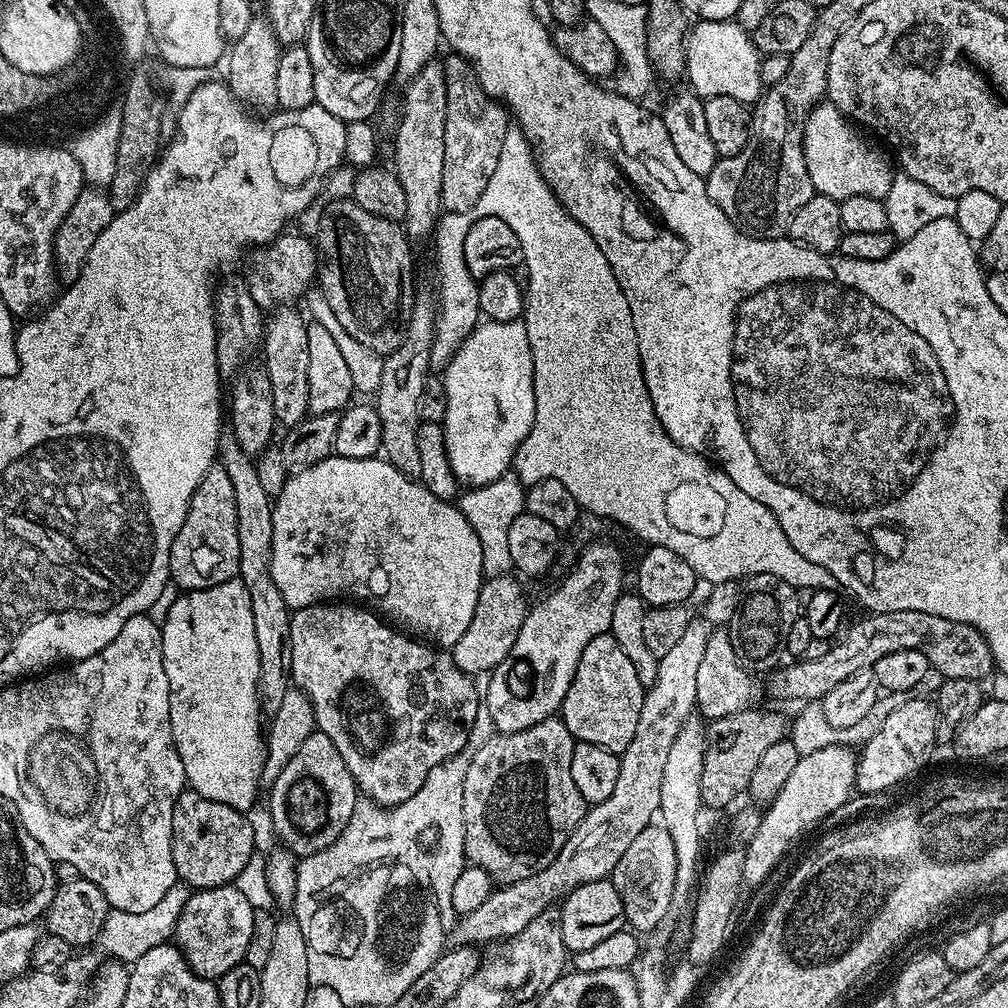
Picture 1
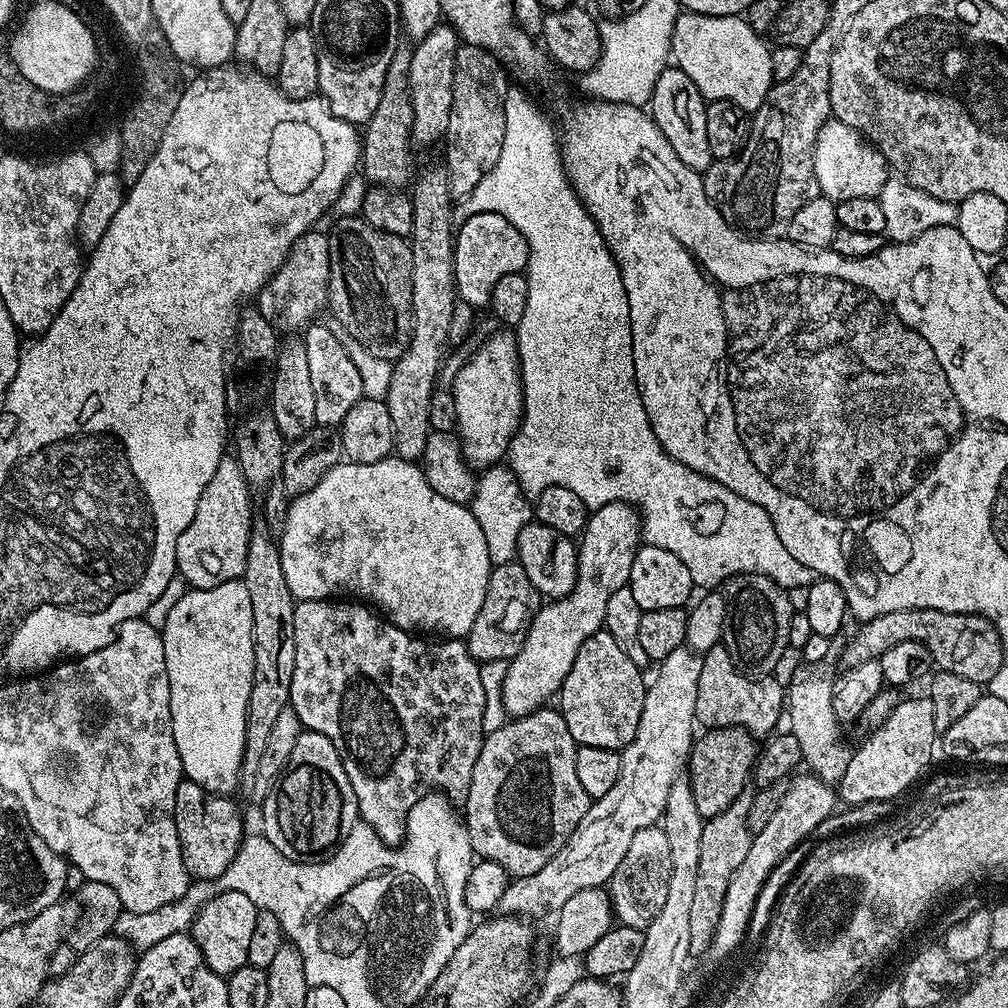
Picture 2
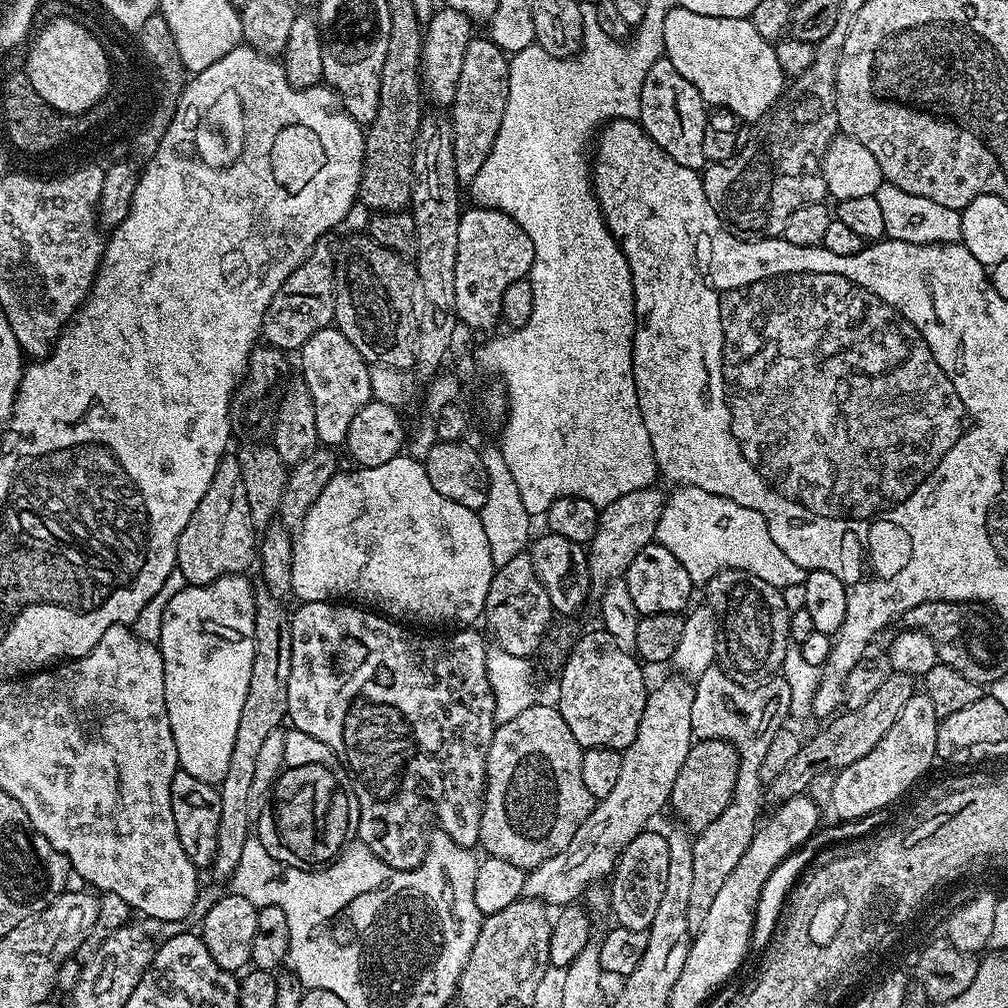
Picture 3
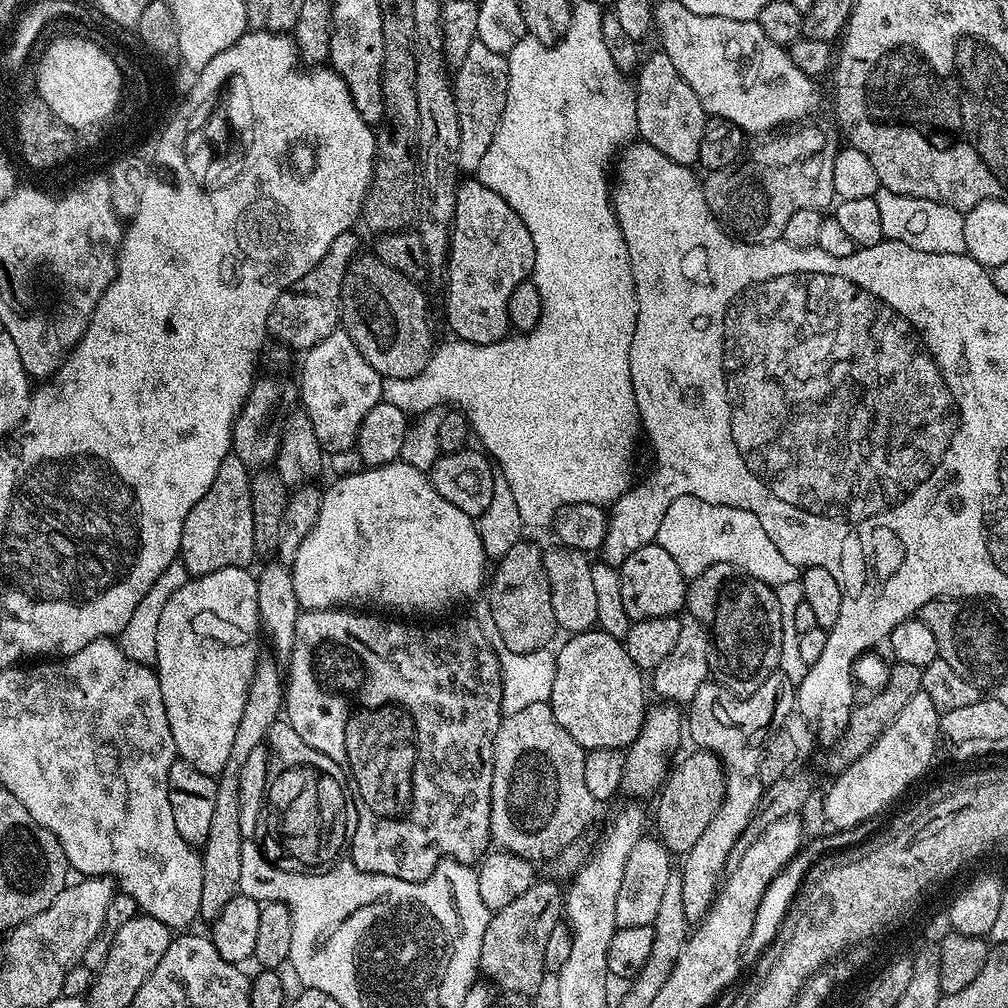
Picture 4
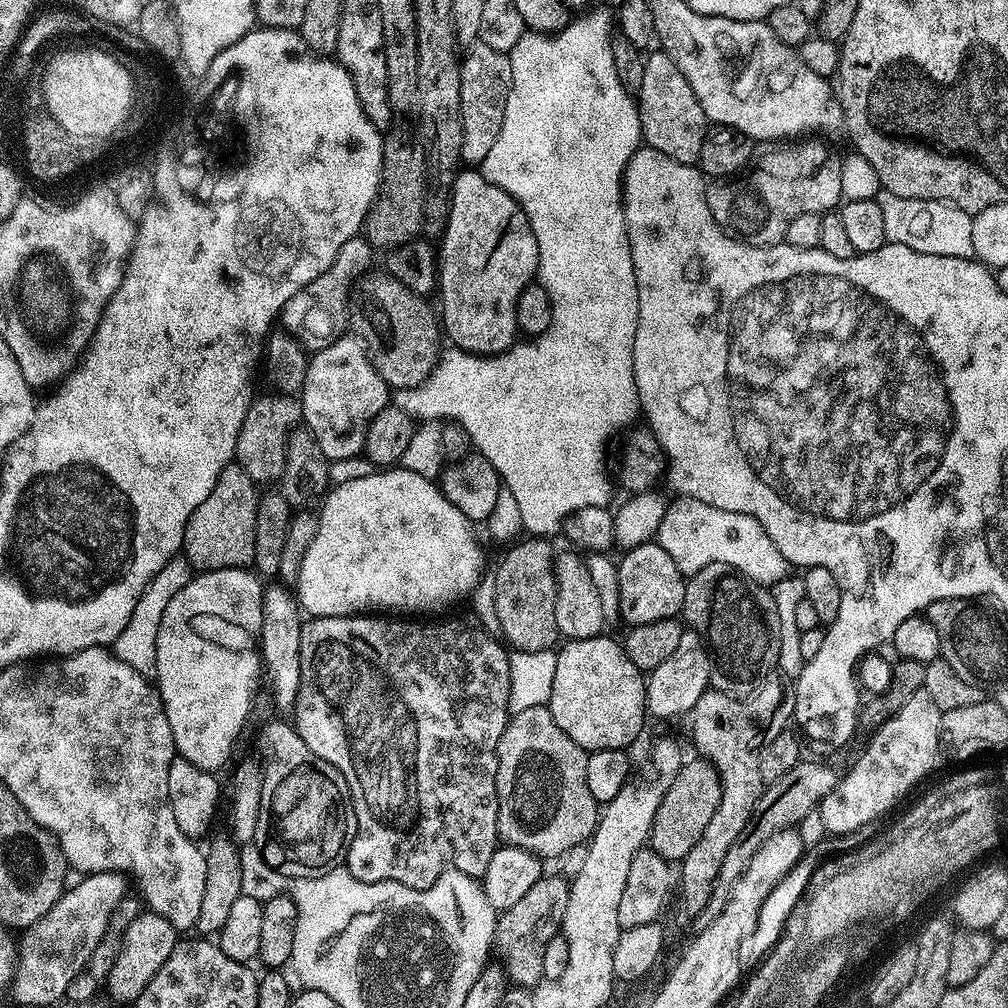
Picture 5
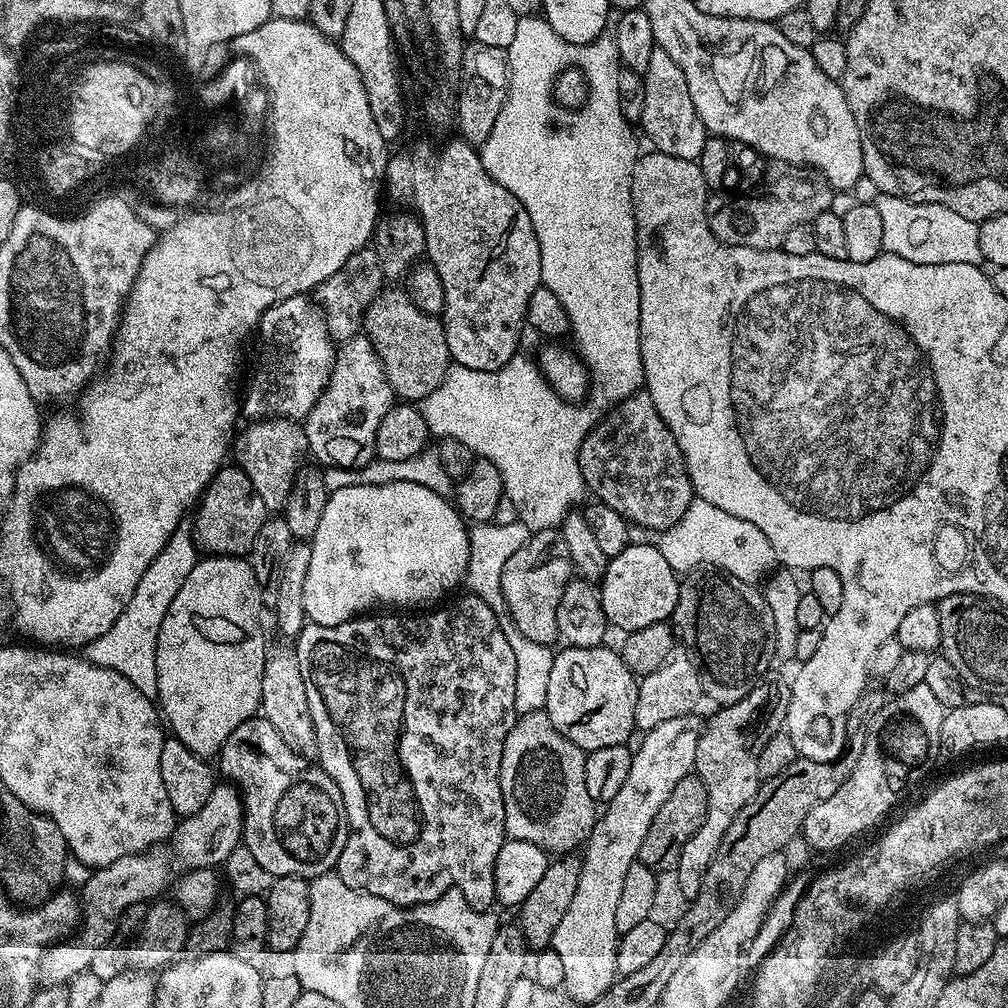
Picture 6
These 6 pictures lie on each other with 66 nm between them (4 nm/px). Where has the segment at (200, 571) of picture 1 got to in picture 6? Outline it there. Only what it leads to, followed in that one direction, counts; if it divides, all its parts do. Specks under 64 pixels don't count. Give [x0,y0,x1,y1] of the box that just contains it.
[194,466,270,557]

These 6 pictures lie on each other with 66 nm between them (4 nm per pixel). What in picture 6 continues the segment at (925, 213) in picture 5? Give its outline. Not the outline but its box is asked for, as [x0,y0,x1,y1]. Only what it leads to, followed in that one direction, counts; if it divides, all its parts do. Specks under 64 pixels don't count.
[875,194,984,265]

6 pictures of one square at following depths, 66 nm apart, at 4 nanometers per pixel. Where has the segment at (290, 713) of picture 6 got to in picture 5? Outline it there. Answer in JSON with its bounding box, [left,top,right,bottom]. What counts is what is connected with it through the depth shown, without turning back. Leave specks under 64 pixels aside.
[258,583,302,713]

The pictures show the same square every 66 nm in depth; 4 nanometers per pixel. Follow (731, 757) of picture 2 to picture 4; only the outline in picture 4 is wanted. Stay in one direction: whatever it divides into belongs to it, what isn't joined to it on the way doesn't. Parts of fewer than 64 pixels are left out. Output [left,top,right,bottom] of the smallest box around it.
[656,750,724,854]

